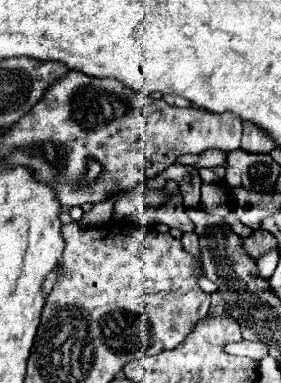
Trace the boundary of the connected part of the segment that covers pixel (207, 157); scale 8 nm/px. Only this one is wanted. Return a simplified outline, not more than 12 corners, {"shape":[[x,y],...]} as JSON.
{"shape":[[208,149],[198,155],[180,155],[176,163],[195,168],[216,167],[224,151]]}

